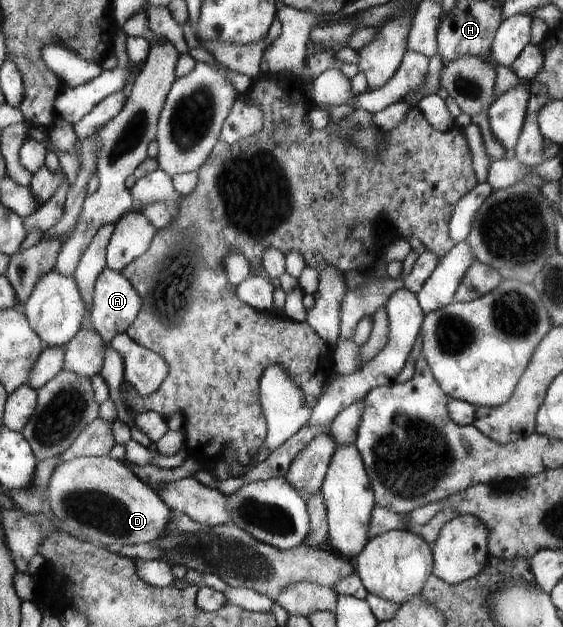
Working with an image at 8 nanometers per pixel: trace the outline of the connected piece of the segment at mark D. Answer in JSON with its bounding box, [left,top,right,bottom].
[51,455,172,554]

